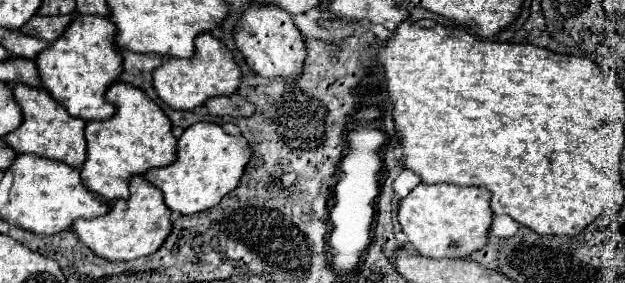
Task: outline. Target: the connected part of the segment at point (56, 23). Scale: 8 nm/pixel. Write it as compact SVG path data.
M34 16L26 26L22 26L22 34L42 38L54 42L60 34L64 34L64 26L68 26L70 16Z

